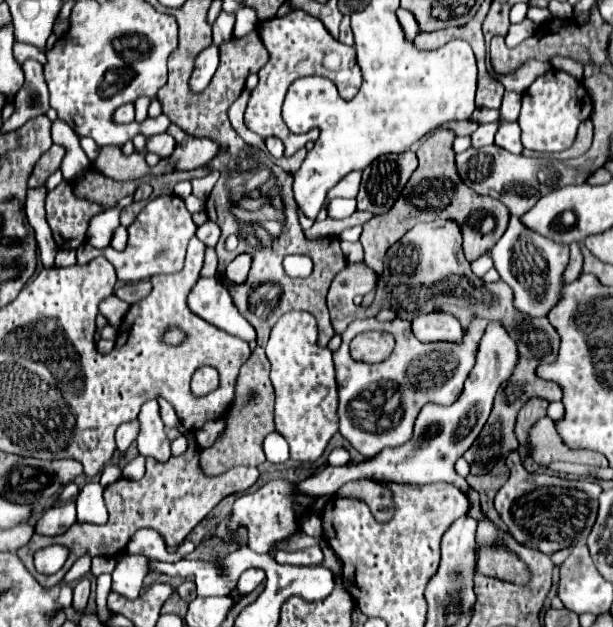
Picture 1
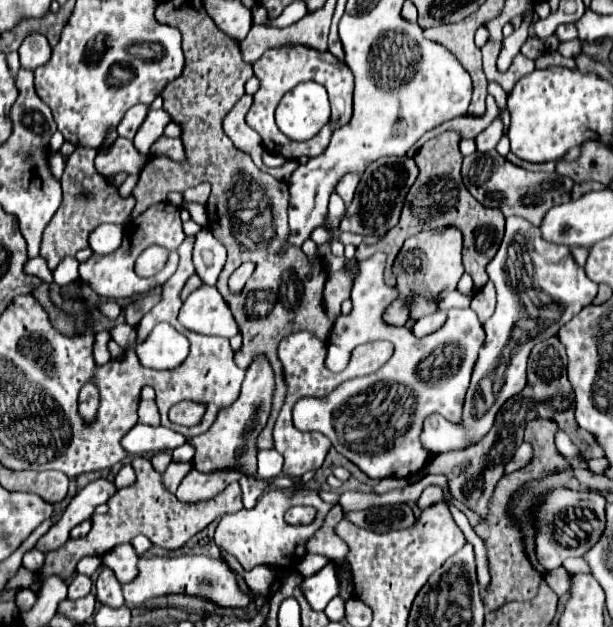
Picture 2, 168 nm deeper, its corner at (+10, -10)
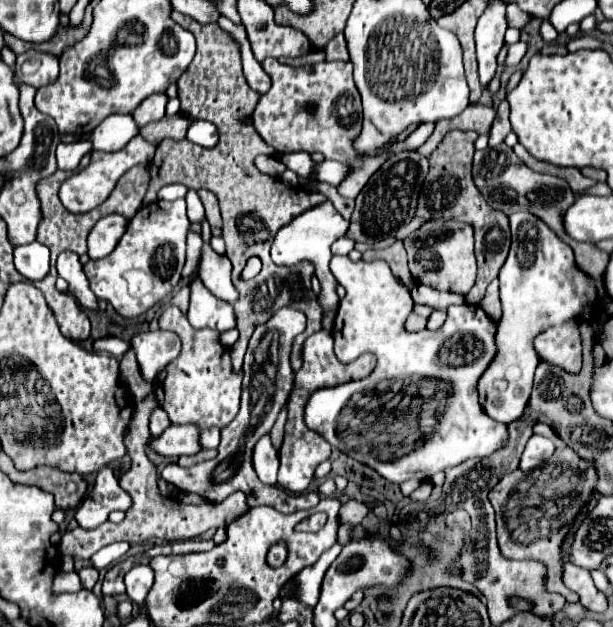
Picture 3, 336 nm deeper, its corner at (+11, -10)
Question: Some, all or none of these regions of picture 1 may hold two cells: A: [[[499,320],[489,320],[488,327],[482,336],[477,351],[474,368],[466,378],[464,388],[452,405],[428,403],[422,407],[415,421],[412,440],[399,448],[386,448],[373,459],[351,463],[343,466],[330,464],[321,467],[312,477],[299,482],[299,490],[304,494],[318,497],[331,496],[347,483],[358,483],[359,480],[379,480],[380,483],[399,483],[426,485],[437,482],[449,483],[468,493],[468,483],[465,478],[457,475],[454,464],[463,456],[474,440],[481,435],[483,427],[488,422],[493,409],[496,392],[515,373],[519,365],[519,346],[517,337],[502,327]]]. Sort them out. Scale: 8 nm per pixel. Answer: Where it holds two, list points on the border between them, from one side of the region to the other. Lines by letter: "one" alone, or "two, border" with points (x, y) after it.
A: one

